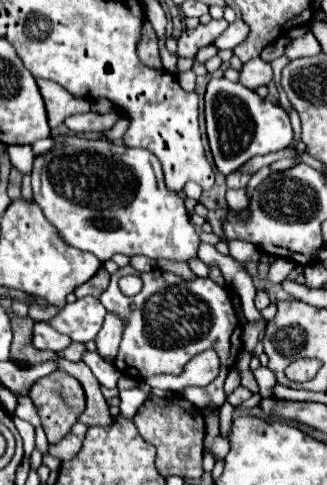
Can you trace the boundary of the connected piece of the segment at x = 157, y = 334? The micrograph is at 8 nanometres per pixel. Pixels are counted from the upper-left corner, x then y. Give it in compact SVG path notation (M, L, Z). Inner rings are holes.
M124 266L118 272L112 274L110 286L102 292L100 302L104 304L106 310L110 312L124 312L124 332L122 332L122 342L120 342L120 352L116 356L114 366L136 380L154 376L154 374L174 374L178 376L186 362L198 354L198 330L200 330L200 352L202 350L216 350L222 368L218 378L203 387L191 387L185 389L182 394L189 402L202 408L206 404L216 404L222 406L226 400L224 394L224 380L230 368L236 362L236 354L242 348L242 338L240 338L240 322L236 318L234 306L232 306L232 294L226 286L218 286L210 278L194 278L194 280L184 280L172 272L154 268L152 272L138 272L132 266ZM124 274L136 274L142 278L144 288L134 296L126 298L120 288L118 280ZM116 296L116 298L110 298ZM130 304L136 308L130 310ZM188 324L200 324L200 326L188 326Z

